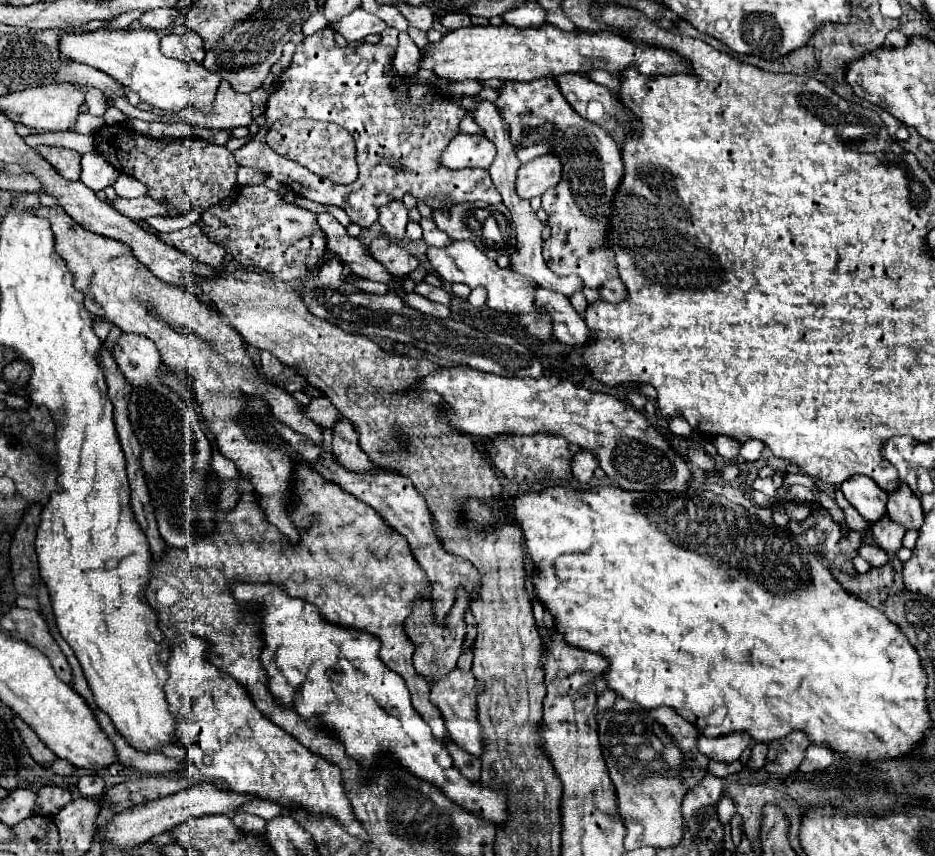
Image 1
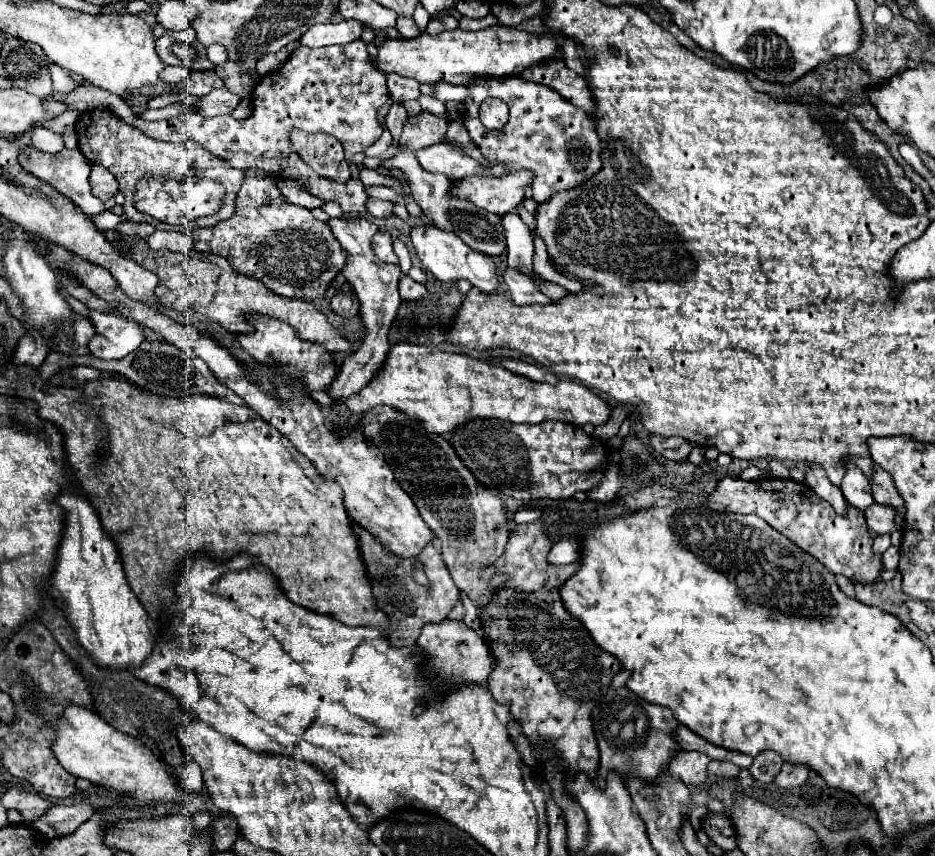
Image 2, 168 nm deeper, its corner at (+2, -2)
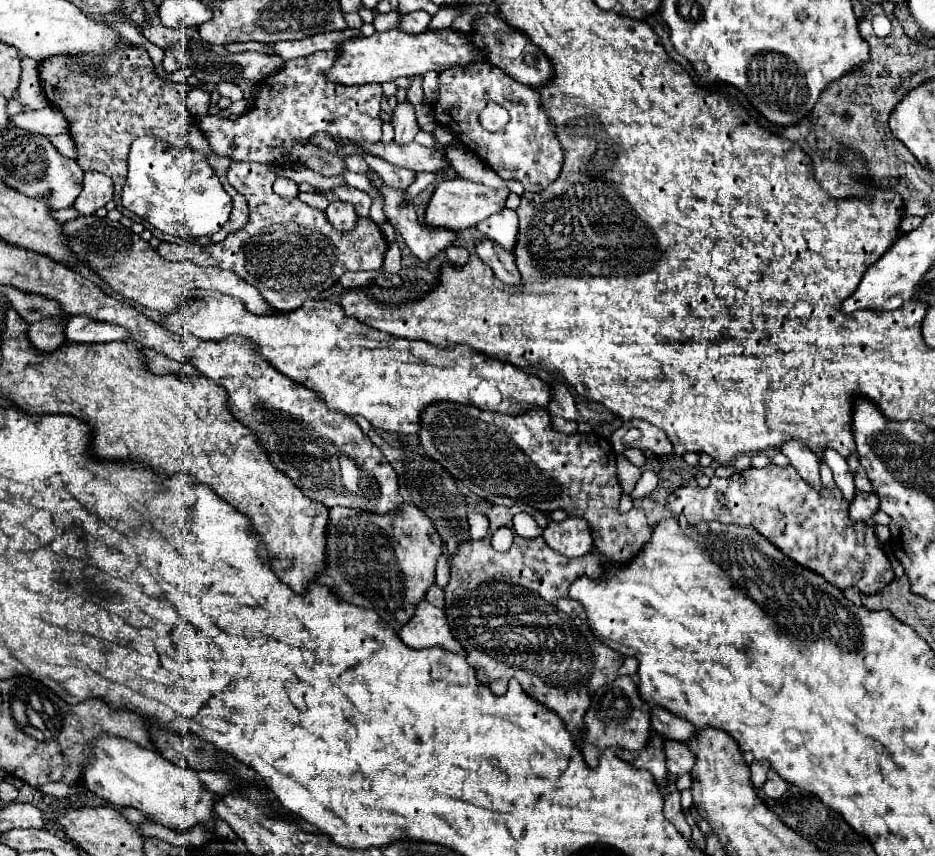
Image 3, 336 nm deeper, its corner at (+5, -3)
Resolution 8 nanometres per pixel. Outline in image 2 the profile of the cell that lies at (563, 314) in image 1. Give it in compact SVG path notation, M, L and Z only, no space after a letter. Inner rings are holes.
M506 268L502 272L502 278L510 290L510 298L514 304L524 306L524 304L548 304L550 302L548 296L544 296L526 274L520 274L516 270Z

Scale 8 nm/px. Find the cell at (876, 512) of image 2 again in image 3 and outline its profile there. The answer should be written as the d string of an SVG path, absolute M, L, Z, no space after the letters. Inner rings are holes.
M857 491L855 499L849 505L849 517L853 521L871 523L873 515L879 511L879 497L875 493L861 493Z

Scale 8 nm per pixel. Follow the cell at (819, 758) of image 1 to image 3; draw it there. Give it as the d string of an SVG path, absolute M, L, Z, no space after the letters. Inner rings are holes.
M771 769L769 775L767 775L767 781L765 781L765 785L763 785L765 795L771 797L771 799L779 799L787 789L789 789L789 783L783 781L783 779Z

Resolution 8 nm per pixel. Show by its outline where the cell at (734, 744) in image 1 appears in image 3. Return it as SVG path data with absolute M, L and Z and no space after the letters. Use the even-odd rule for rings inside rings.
M663 707L651 709L651 725L653 725L653 731L659 733L661 737L673 739L679 743L687 743L697 733L697 729L689 721L673 715L671 711L667 711Z

